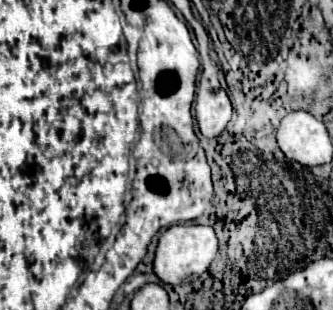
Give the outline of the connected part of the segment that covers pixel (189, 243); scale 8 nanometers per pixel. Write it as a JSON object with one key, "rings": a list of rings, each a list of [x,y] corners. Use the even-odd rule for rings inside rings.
{"rings":[[[170,226],[166,232],[160,234],[156,258],[154,258],[154,272],[166,284],[182,284],[188,276],[200,276],[210,268],[218,252],[218,238],[210,226]]]}

